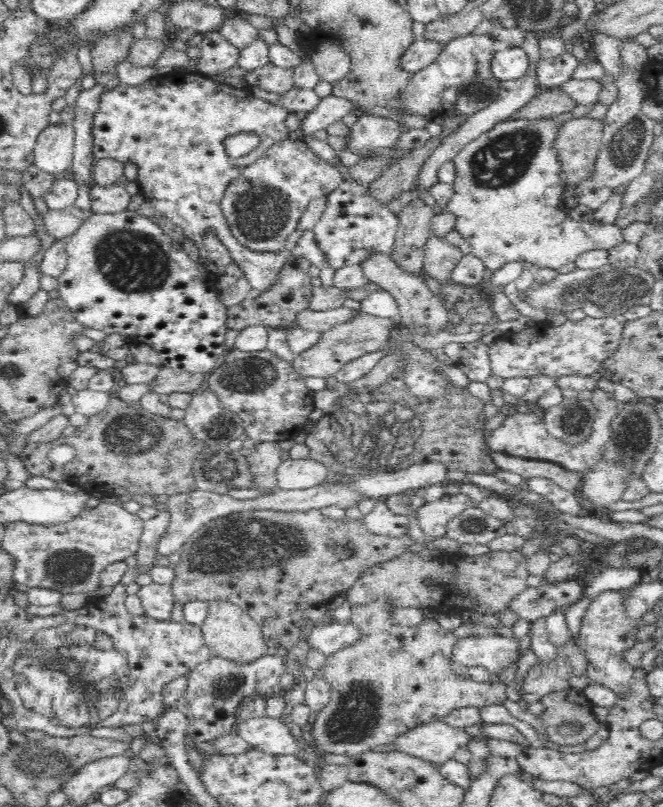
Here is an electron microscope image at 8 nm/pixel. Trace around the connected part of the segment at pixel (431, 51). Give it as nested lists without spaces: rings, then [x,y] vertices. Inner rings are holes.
[[[416,39],[408,46],[408,50],[400,56],[398,69],[414,75],[433,64],[440,56],[443,44],[426,39]]]

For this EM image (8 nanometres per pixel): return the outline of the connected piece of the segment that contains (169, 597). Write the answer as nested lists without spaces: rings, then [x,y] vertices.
[[[152,583],[141,586],[136,593],[144,605],[145,615],[160,622],[172,622],[175,598],[172,583]]]

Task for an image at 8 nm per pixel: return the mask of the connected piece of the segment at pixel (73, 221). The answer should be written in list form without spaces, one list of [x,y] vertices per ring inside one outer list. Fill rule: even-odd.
[[[80,183],[78,199],[73,206],[62,210],[50,209],[42,213],[45,232],[57,240],[72,236],[93,215],[90,191],[90,184]]]

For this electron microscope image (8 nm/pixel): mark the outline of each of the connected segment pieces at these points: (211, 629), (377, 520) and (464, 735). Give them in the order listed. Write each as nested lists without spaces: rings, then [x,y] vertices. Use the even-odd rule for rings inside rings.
[[[208,601],[208,606],[208,616],[201,624],[201,631],[211,658],[225,658],[236,664],[250,664],[266,655],[268,646],[256,620],[250,618],[238,605],[230,602]]]
[[[384,498],[376,500],[371,513],[363,518],[365,527],[374,535],[386,535],[398,539],[408,535],[410,519],[407,515],[392,514],[386,507]]]
[[[446,721],[427,722],[398,736],[394,742],[397,750],[439,766],[453,758],[454,752],[466,746],[474,737],[464,728]]]

